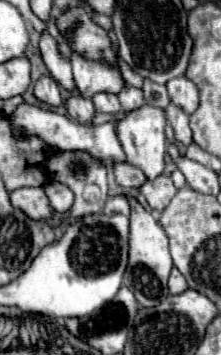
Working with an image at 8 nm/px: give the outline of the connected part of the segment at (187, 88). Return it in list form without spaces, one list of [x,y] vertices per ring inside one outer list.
[[[178,76],[166,84],[172,104],[178,104],[188,116],[198,108],[198,88],[184,76]]]

